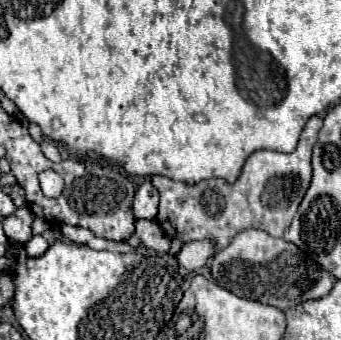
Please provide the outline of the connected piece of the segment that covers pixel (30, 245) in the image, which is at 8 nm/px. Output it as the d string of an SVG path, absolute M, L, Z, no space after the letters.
M33 236L27 244L25 244L25 252L29 258L33 256L43 256L49 248L49 242L43 238L43 236Z

